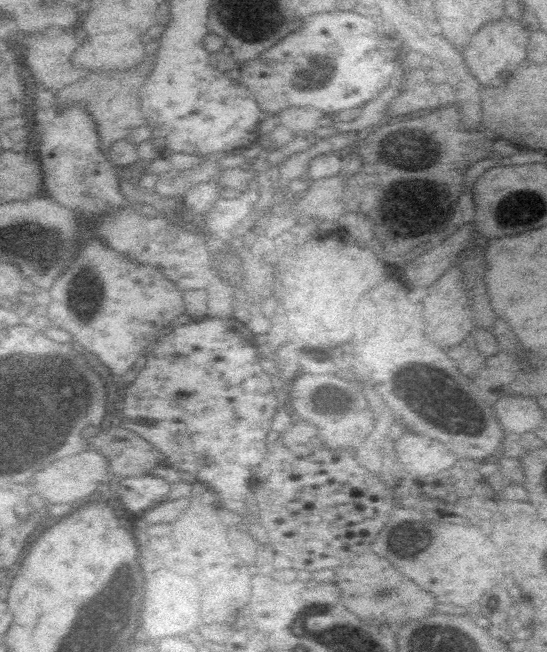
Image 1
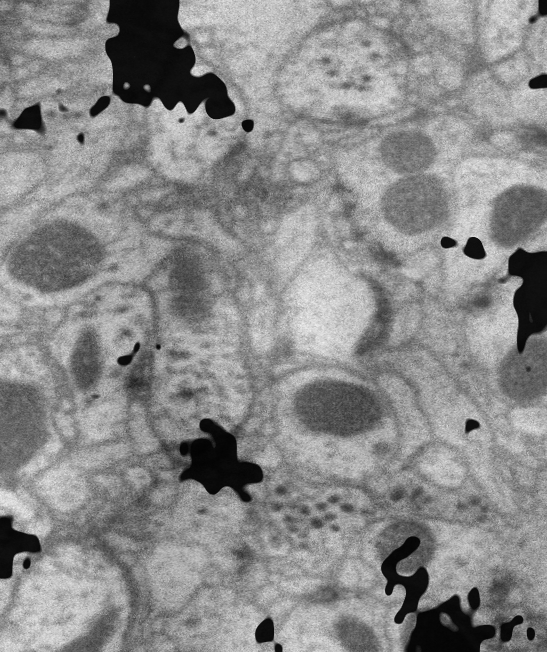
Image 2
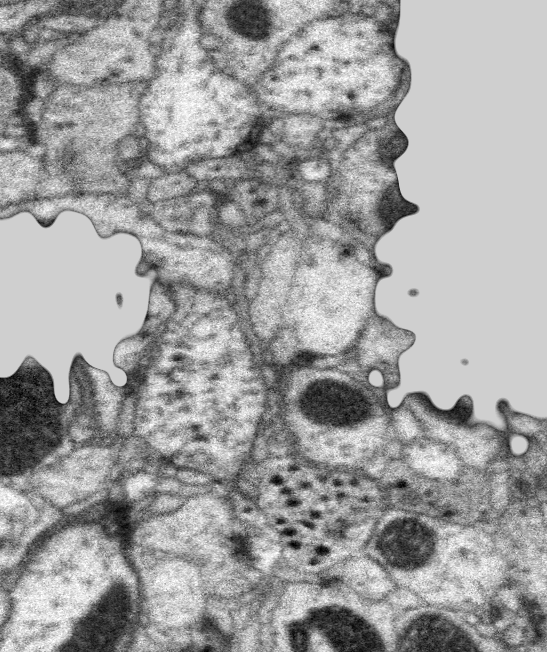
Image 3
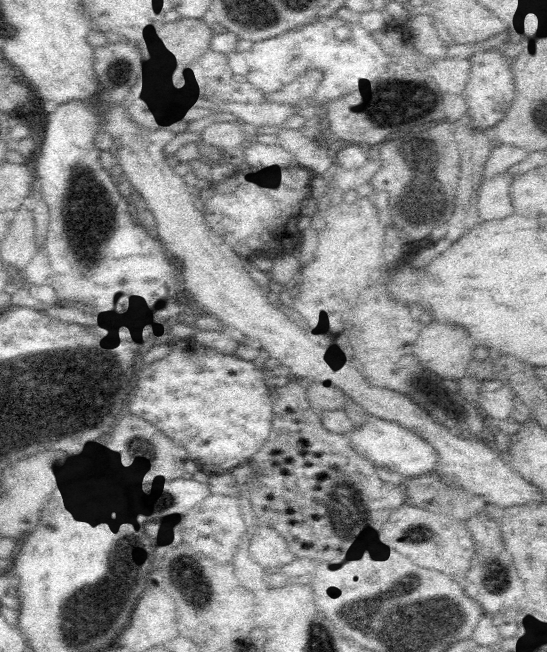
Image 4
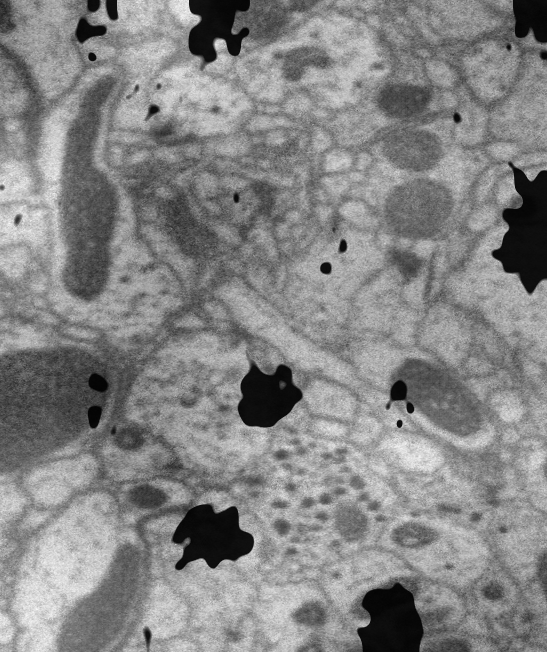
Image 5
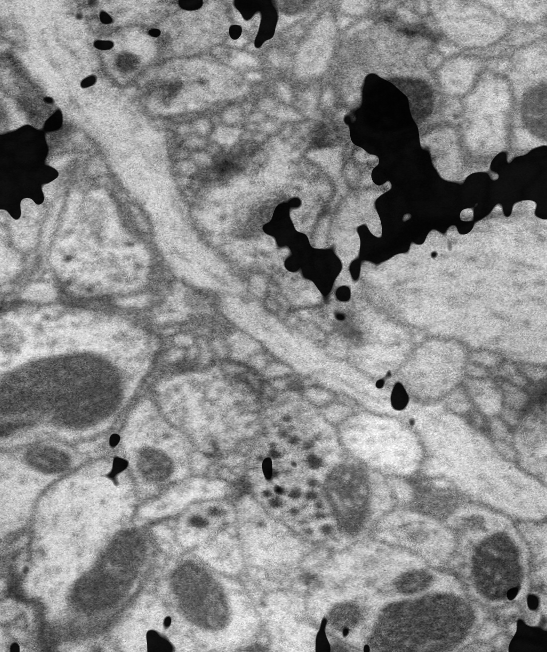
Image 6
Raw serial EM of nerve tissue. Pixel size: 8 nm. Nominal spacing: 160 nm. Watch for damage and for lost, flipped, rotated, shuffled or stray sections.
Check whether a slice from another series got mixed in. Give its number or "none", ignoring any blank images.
none

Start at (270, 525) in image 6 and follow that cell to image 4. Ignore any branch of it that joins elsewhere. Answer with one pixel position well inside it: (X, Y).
(268, 549)

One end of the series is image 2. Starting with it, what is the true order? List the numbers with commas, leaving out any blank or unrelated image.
2, 3, 1, 5, 4, 6

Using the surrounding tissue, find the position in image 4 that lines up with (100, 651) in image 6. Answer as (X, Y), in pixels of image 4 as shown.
(100, 651)

